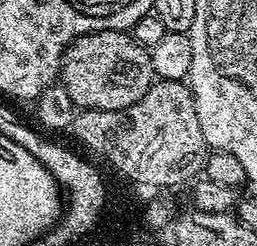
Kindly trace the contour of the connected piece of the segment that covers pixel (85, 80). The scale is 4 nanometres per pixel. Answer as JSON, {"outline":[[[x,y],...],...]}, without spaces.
{"outline":[[[103,30],[75,38],[60,61],[59,81],[80,110],[121,110],[138,104],[152,87],[152,55],[123,30]]]}

